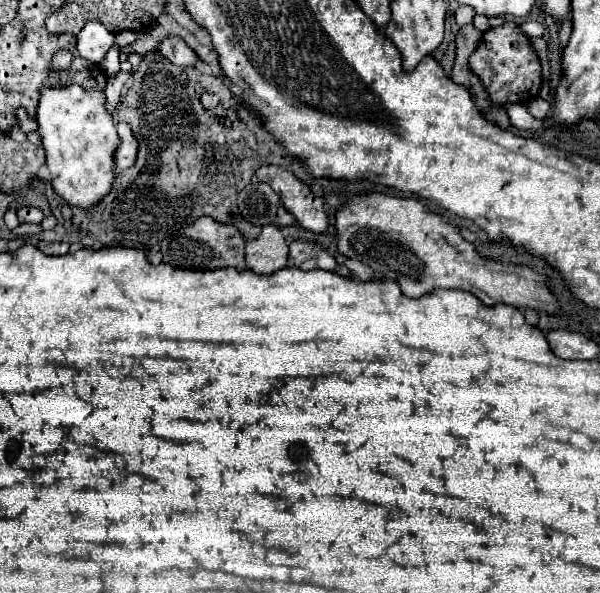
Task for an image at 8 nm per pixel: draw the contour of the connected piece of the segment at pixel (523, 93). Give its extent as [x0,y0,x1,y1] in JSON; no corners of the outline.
[469,23,541,107]

